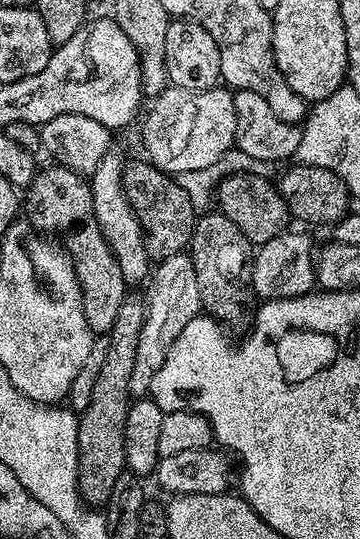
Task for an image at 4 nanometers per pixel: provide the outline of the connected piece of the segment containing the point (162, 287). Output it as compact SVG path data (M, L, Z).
M186 252L169 255L164 261L158 262L150 274L147 287L147 293L145 292L147 318L141 327L139 354L135 360L137 385L138 388L140 385L143 391L150 390L151 376L161 367L167 350L177 339L177 335L181 335L181 331L185 331L185 323L189 323L189 319L198 317L201 313L197 275L193 271L191 258Z

